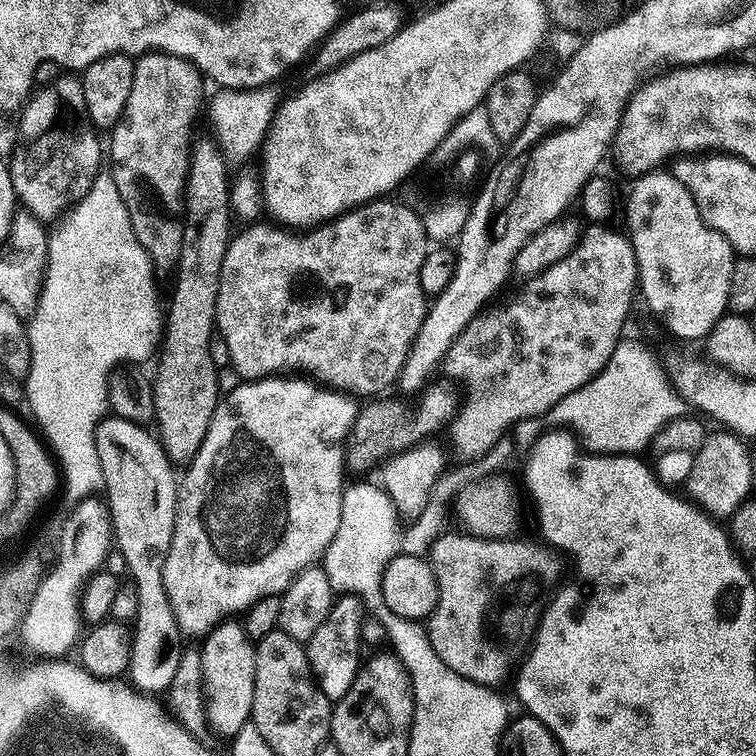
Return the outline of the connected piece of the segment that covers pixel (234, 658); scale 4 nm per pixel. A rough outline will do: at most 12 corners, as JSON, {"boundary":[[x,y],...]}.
{"boundary":[[239,619],[203,637],[211,729],[252,718],[256,646]]}

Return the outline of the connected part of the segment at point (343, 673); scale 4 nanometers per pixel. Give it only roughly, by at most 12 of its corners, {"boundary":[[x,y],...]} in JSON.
{"boundary":[[341,595],[306,642],[328,700],[362,667],[360,598]]}

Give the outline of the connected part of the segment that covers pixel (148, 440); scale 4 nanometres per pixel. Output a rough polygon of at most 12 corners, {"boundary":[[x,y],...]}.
{"boundary":[[110,414],[95,444],[135,580],[128,680],[158,696],[184,638],[164,580],[179,485],[163,445]]}

